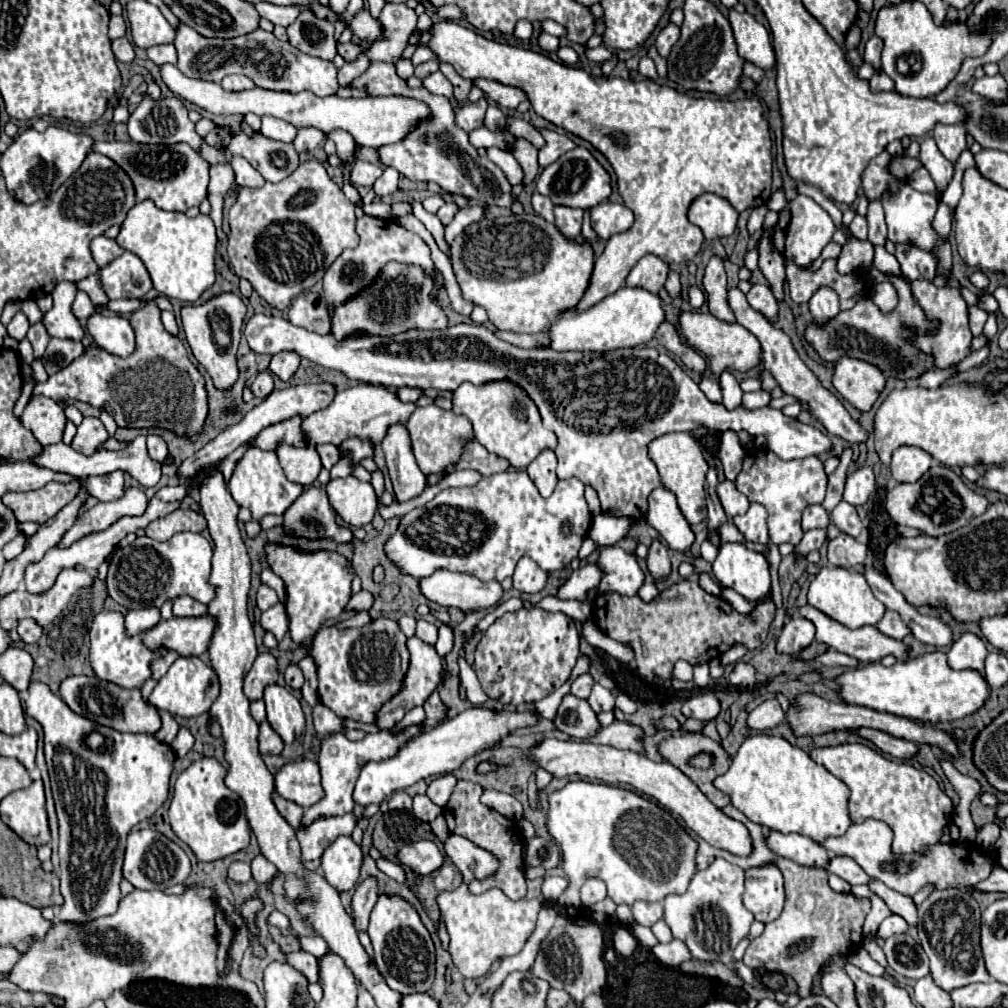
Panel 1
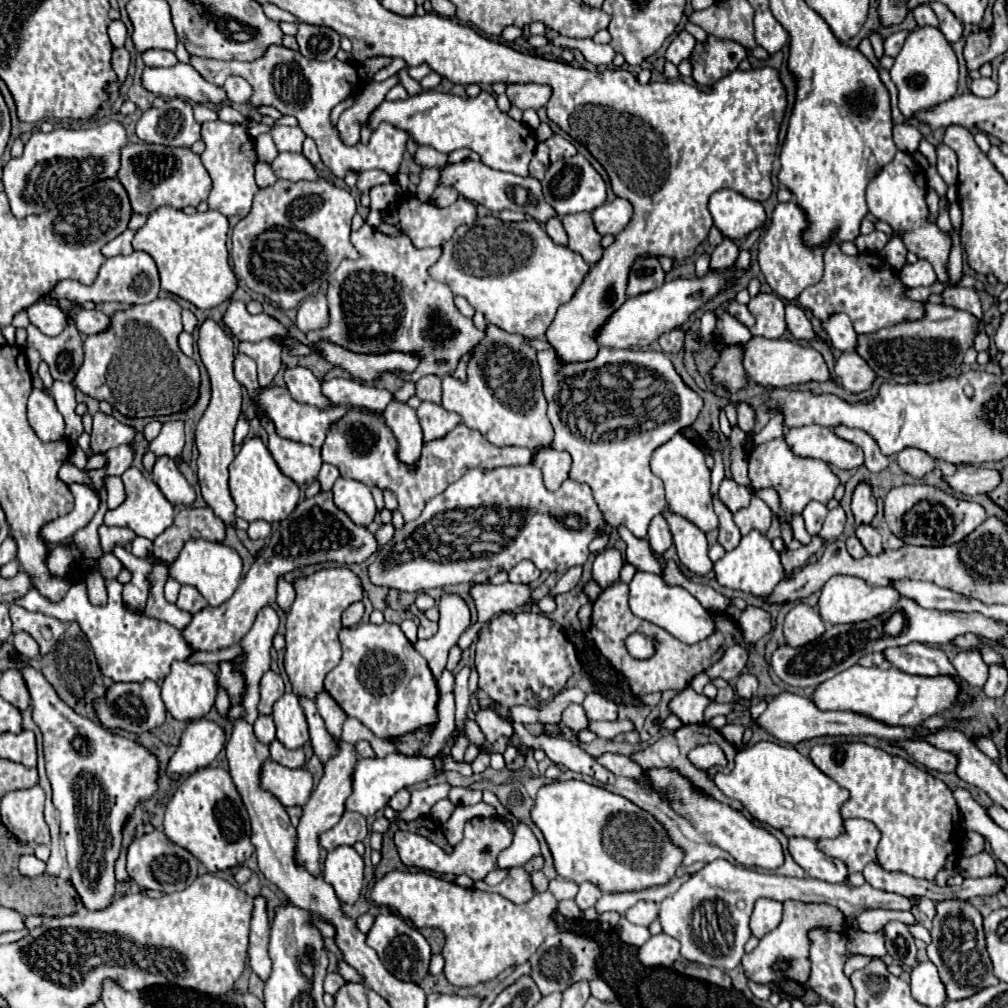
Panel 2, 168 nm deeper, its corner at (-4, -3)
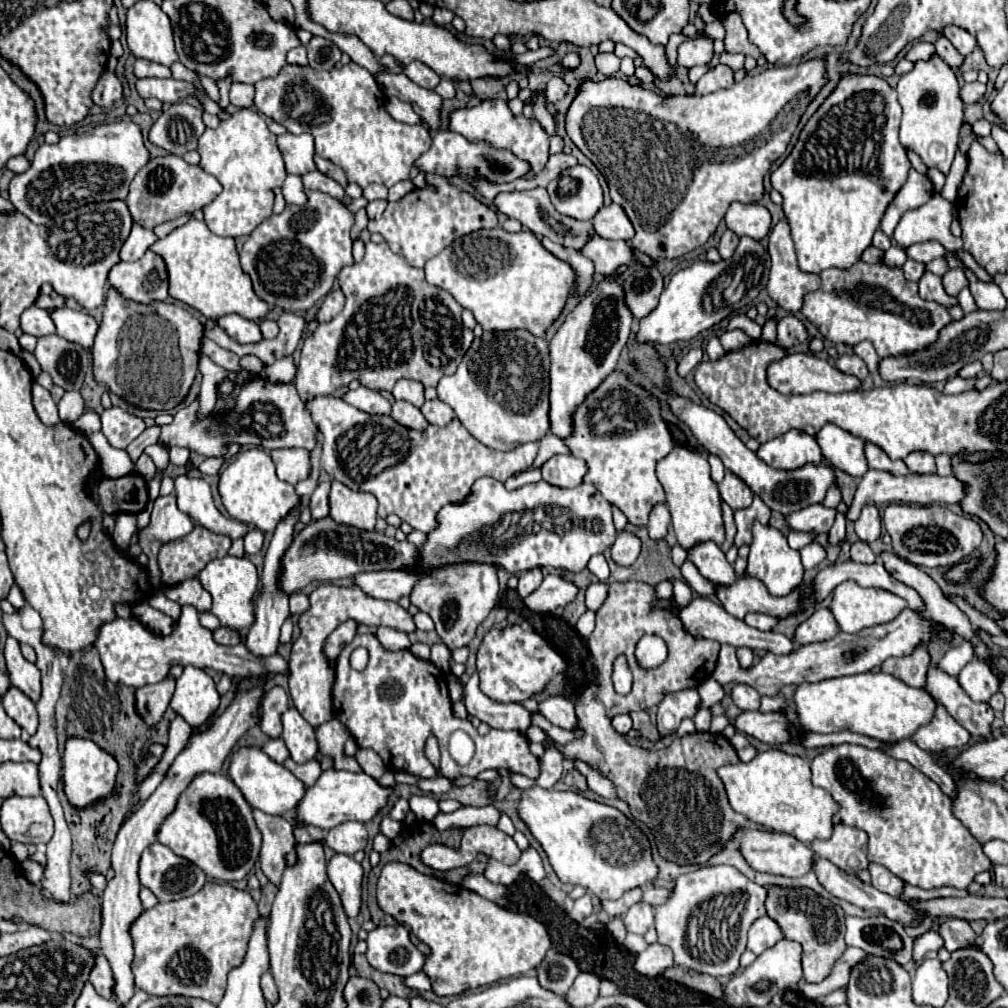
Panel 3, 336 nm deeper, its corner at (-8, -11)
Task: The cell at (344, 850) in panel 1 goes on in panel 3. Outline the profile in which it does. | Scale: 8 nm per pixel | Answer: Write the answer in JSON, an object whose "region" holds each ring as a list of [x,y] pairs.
{"region":[[[334,854],[328,862],[328,878],[338,890],[348,918],[356,918],[360,912],[362,866],[348,854]]]}

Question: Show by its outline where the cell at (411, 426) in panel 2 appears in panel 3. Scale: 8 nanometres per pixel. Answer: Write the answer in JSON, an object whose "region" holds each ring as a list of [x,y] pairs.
{"region":[[[396,400],[392,404],[392,414],[390,414],[398,424],[406,426],[406,428],[414,428],[414,430],[424,430],[428,426],[428,422],[424,420],[420,408],[412,406],[406,400]]]}

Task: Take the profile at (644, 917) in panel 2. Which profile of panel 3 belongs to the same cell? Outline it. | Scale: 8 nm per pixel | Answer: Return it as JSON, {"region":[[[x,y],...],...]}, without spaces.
{"region":[[[636,902],[624,916],[624,926],[628,932],[644,934],[654,924],[654,910],[650,904]]]}

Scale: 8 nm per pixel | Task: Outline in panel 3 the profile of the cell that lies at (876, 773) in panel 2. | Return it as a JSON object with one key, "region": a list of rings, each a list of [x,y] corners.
{"region":[[[838,744],[826,748],[812,760],[812,782],[814,786],[828,790],[838,802],[840,810],[832,818],[834,824],[854,826],[868,834],[868,860],[888,868],[894,876],[912,886],[920,886],[924,890],[940,886],[966,888],[976,874],[992,868],[992,862],[982,852],[982,844],[976,842],[960,820],[954,818],[950,798],[940,792],[936,782],[928,780],[928,776],[912,768],[906,760],[896,760],[880,750],[856,744]]]}

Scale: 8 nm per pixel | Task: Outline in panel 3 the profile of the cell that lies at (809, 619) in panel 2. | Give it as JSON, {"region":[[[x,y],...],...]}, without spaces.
{"region":[[[818,608],[806,622],[802,622],[796,630],[794,640],[798,644],[812,644],[812,642],[824,642],[830,640],[840,632],[840,626],[836,624],[836,618],[828,608]]]}

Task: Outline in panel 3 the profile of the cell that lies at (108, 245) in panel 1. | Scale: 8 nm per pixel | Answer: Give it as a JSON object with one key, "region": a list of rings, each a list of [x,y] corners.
{"region":[[[132,224],[132,232],[128,236],[128,240],[124,242],[122,250],[120,250],[120,260],[122,262],[132,262],[132,260],[138,260],[144,256],[144,252],[158,240],[158,236],[148,230],[148,228],[142,228],[140,224]]]}

